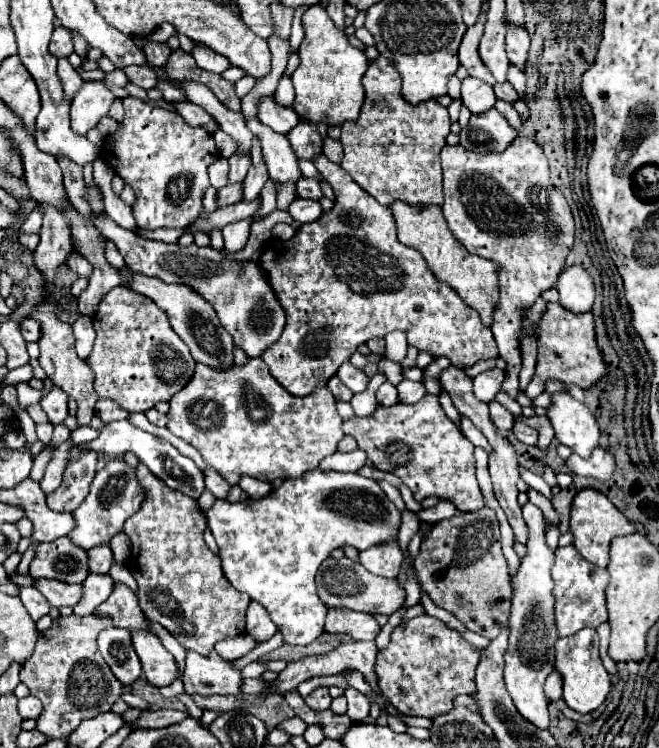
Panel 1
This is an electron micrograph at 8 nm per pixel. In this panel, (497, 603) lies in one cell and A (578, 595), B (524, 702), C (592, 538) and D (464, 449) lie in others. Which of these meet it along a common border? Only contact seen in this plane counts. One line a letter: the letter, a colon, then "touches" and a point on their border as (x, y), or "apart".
A: apart
B: touches (510, 602)
C: apart
D: touches (471, 511)

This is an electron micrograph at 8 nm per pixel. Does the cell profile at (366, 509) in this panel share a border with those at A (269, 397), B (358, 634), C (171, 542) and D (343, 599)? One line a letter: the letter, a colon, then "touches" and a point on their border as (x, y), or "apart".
A: touches (302, 474)
B: touches (324, 622)
C: touches (229, 580)
D: touches (316, 586)

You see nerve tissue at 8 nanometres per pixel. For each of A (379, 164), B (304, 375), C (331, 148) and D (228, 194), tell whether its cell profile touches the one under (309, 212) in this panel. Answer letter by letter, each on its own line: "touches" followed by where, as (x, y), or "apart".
A: apart
B: touches (313, 220)
C: apart
D: apart

